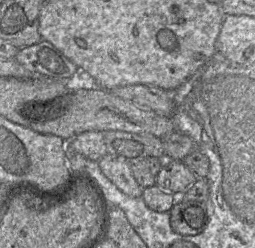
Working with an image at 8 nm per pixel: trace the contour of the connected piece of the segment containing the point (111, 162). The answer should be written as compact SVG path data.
M110 154L98 160L99 169L121 192L132 198L142 197L143 188L132 175L129 164Z

